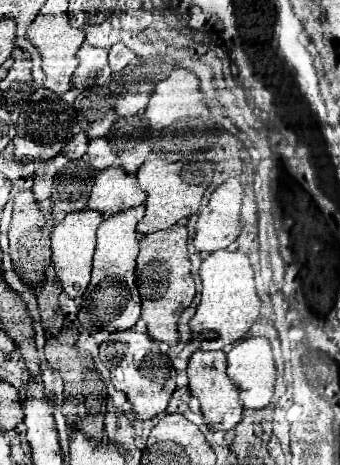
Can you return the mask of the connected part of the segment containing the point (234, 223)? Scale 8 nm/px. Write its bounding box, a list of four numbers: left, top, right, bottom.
[194,178,244,252]

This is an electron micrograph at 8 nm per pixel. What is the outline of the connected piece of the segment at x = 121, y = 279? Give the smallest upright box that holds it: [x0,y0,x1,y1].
[78,204,144,330]

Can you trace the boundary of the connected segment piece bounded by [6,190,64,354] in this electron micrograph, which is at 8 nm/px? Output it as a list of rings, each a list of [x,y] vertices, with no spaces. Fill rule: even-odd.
[[[22,190],[16,194],[8,238],[10,238],[10,256],[12,256],[14,268],[12,272],[6,274],[6,280],[10,288],[14,288],[16,294],[22,294],[24,302],[28,304],[28,312],[34,320],[36,344],[42,354],[46,338],[52,338],[54,332],[62,328],[64,314],[58,304],[62,286],[58,284],[58,278],[54,276],[54,262],[50,256],[50,228],[44,218],[44,212],[40,210],[40,202],[34,198],[32,190]]]

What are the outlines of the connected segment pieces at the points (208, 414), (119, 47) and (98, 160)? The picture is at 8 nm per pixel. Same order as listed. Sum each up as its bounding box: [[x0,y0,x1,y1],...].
[[188,350,242,430],[110,42,136,72],[86,137,116,170]]

